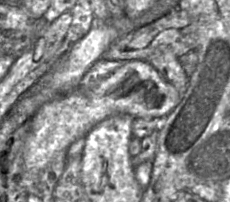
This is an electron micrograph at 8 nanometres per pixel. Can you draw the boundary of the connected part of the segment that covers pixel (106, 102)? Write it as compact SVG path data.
M101 57L91 66L76 88L44 104L31 117L29 122L32 122L32 126L23 144L24 165L28 170L43 169L56 153L68 149L72 143L86 136L92 128L112 115L123 113L129 114L135 119L161 120L177 107L181 99L182 96L177 89L146 60L112 61Z

